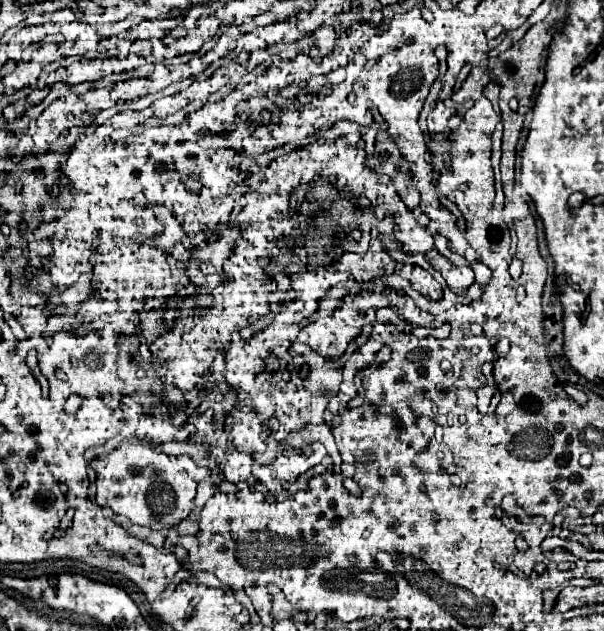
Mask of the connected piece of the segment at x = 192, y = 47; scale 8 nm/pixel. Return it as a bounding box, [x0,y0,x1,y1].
[164,33,205,58]

